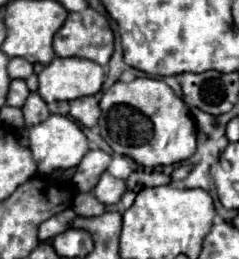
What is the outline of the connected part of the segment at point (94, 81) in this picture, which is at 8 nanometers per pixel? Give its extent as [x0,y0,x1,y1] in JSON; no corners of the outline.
[38,58,104,102]

